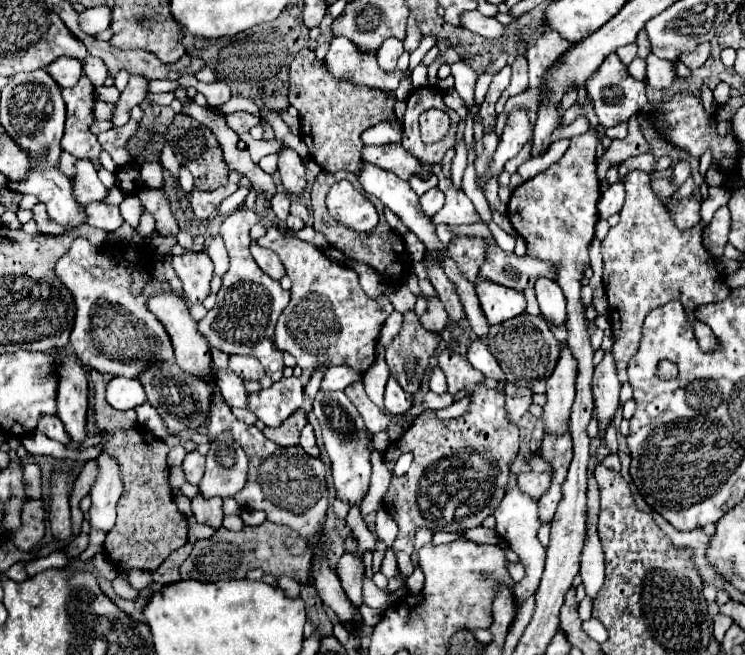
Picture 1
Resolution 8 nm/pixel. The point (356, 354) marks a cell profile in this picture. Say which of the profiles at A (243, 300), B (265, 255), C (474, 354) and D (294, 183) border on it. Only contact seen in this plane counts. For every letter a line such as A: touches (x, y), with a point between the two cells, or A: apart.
A: touches (277, 321)
B: touches (275, 254)
C: apart
D: apart

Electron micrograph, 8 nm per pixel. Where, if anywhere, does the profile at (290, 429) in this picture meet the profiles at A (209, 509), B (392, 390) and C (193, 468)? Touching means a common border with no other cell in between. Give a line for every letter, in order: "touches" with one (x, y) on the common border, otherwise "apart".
A: apart
B: apart
C: apart

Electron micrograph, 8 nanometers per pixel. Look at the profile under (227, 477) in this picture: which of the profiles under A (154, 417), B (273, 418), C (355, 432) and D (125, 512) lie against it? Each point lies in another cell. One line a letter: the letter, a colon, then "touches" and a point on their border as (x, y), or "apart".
A: apart
B: apart
C: apart
D: apart

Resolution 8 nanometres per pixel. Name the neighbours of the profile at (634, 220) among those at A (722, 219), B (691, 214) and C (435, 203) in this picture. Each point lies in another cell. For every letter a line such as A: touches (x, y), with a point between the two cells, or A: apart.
A: touches (705, 247)
B: touches (673, 219)
C: apart

